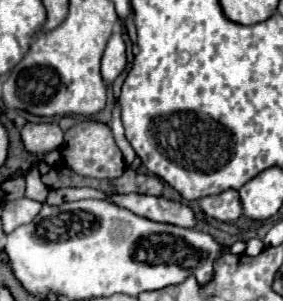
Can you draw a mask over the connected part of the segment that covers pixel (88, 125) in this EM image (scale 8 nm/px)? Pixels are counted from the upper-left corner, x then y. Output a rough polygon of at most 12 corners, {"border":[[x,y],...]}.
{"border":[[110,126],[66,130],[62,166],[96,180],[126,170]]}

